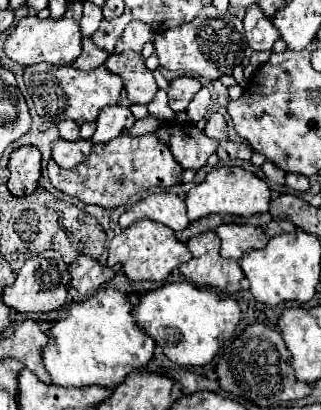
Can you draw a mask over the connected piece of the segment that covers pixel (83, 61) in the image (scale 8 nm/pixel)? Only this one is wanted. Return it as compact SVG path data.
M86 37L84 43L82 43L82 55L72 65L74 65L74 69L80 69L80 71L92 71L98 65L102 65L106 61L106 57L108 57L108 53L102 51L102 49L98 49L92 43L92 39Z

